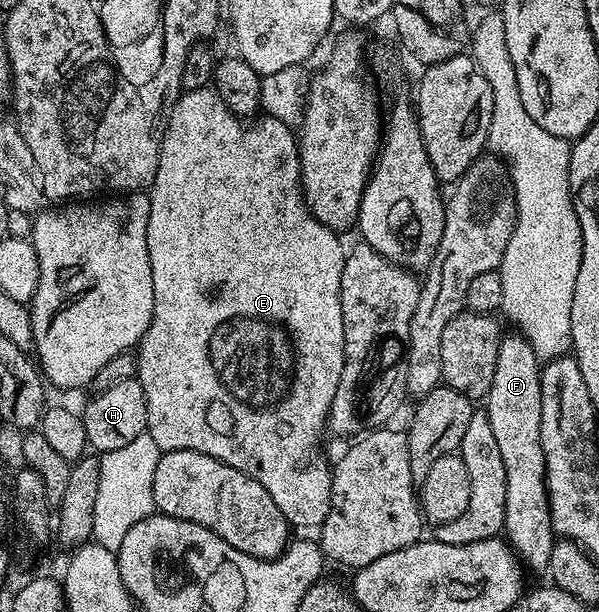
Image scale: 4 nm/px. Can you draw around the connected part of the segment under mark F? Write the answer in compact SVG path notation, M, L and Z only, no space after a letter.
M519 332L506 333L500 342L495 373L483 412L491 420L499 452L503 455L503 468L507 468L507 508L503 537L530 571L545 572L549 569L555 535L545 483L545 453L541 443L540 367L540 359L525 336Z

